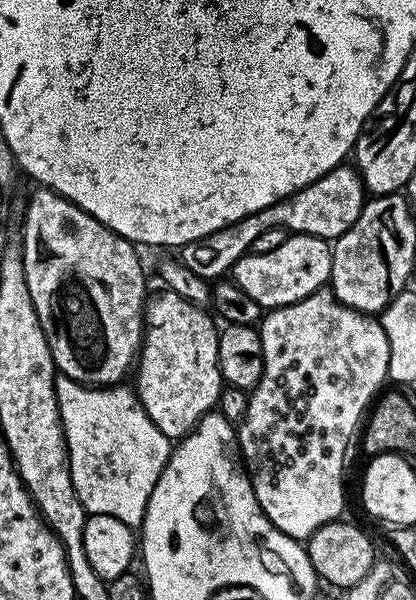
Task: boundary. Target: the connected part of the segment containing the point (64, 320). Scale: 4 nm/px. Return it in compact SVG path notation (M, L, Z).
M38 187L37 192L29 196L29 205L25 208L25 233L19 237L23 270L27 274L27 290L31 290L31 302L35 302L35 314L39 314L39 322L43 326L43 334L47 334L47 342L51 346L53 361L57 364L60 375L71 378L75 382L94 388L108 388L122 383L125 375L130 375L136 365L141 350L141 338L145 335L145 272L141 269L141 260L137 257L138 249L130 241L125 240L117 232L112 232L103 222L87 214L77 204L73 204L58 192L49 188Z

